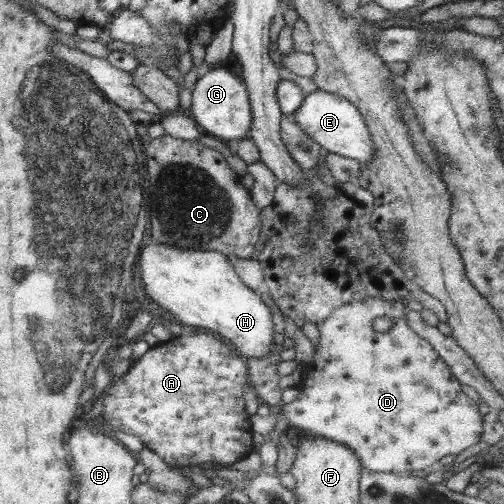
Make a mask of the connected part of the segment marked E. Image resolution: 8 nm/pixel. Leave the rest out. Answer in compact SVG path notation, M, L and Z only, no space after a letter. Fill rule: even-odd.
M315 89L313 92L304 94L303 103L291 116L303 133L307 133L319 144L319 147L325 148L327 152L358 160L361 164L369 163L372 159L373 141L369 136L364 116L361 116L356 106L344 97Z

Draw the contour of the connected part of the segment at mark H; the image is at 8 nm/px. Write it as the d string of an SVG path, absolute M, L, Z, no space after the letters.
M146 244L141 248L139 259L141 282L146 296L163 311L168 312L179 323L207 329L231 345L242 358L266 356L272 344L271 310L260 300L259 292L249 290L239 280L224 253L207 250L187 250L171 247L171 244Z

